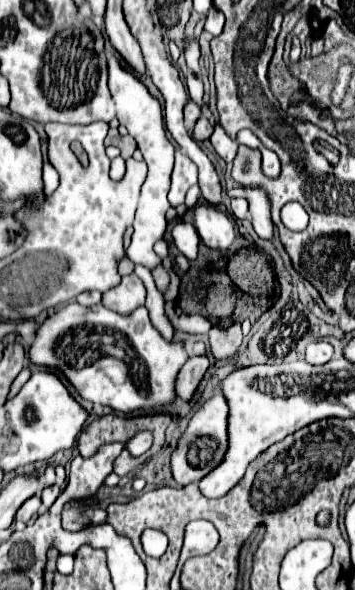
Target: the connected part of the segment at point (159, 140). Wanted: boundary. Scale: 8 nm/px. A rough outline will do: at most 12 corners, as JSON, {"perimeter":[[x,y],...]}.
{"perimeter":[[109,58],[117,120],[135,138],[149,174],[127,258],[161,264],[175,148],[159,102]]}

